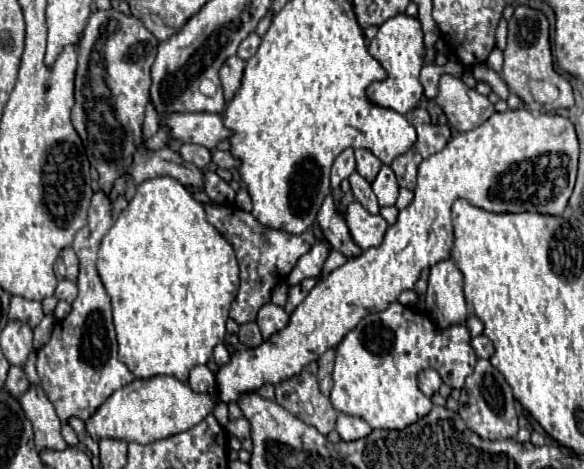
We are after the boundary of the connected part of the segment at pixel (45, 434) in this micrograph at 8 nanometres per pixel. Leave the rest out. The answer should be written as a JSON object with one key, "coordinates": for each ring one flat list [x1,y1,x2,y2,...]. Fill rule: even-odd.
{"coordinates":[[29,385,29,389,19,397,25,415,31,419,35,429,35,447,41,449,65,449,67,443,61,437,61,421,57,417,55,405,47,399,41,385]]}

